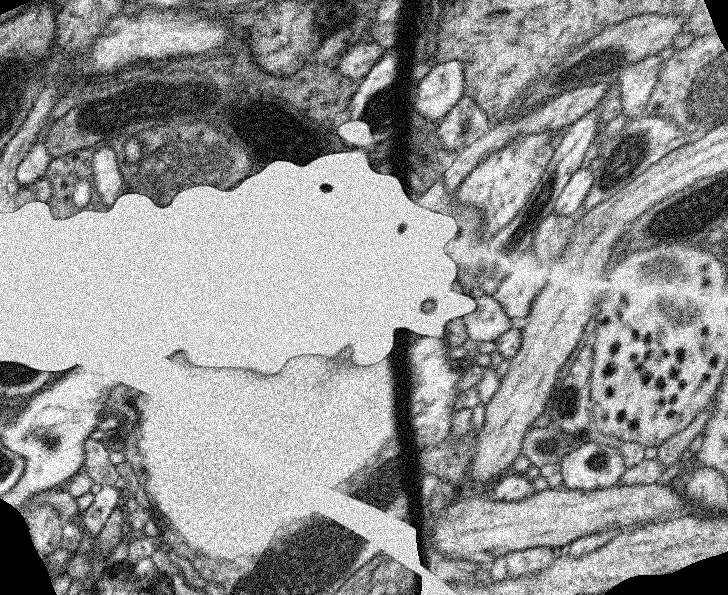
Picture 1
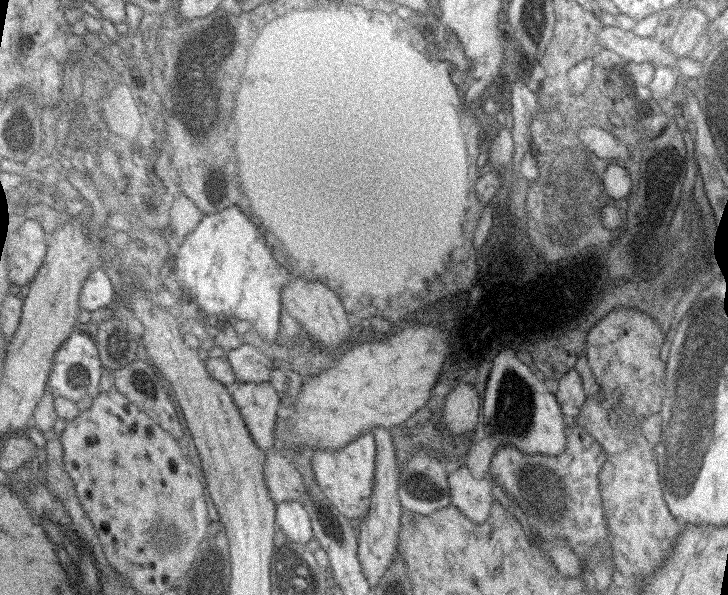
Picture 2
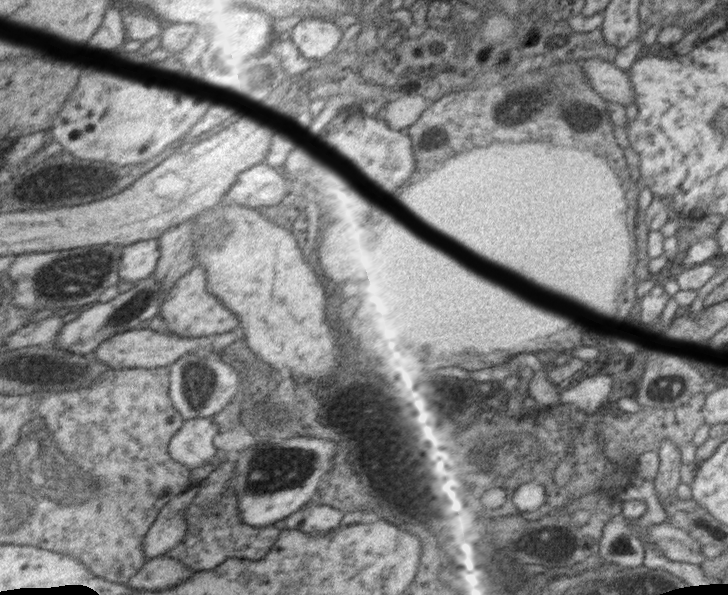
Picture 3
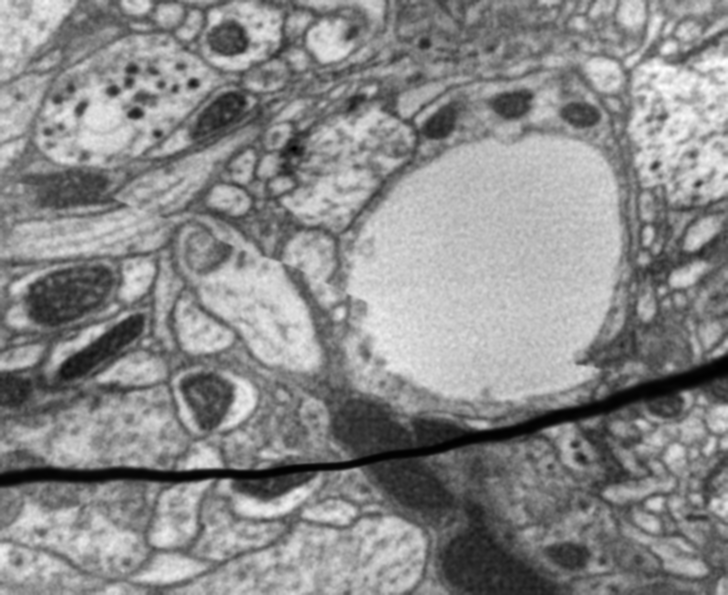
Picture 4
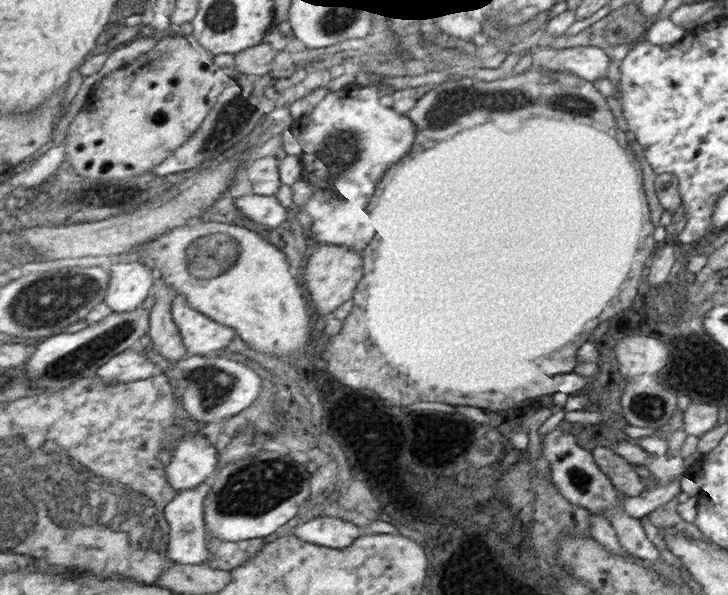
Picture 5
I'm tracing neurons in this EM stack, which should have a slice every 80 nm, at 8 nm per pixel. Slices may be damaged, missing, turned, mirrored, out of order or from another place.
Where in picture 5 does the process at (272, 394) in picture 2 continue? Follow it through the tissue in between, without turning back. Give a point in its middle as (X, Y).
(268, 210)

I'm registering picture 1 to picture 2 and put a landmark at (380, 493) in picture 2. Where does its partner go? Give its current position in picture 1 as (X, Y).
(510, 138)

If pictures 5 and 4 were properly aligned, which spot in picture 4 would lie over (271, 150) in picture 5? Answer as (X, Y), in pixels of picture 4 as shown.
(251, 145)

